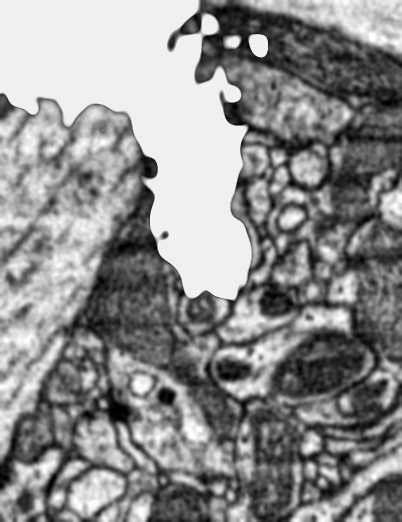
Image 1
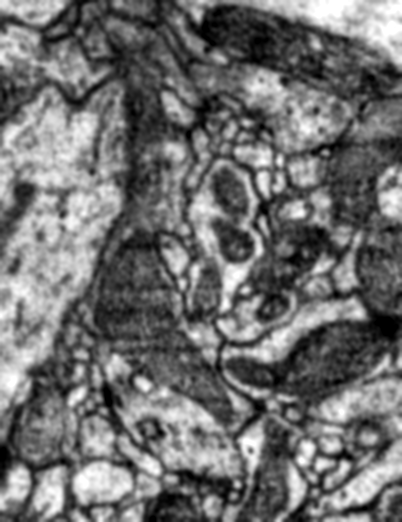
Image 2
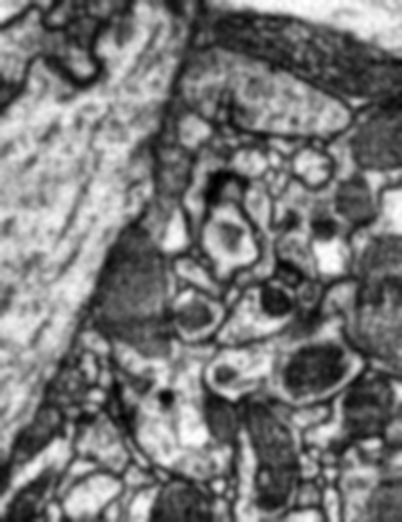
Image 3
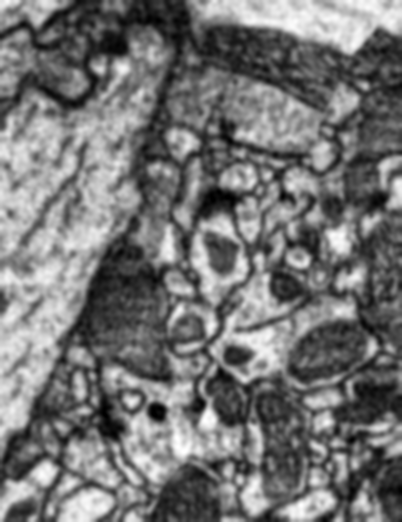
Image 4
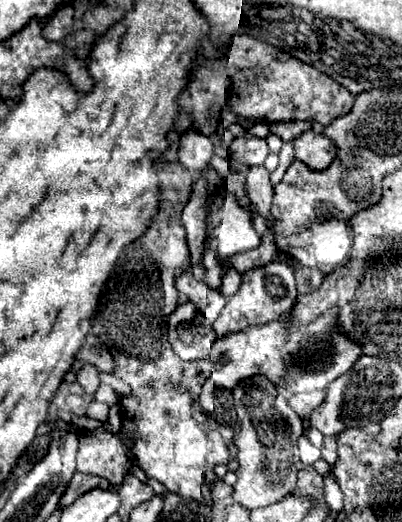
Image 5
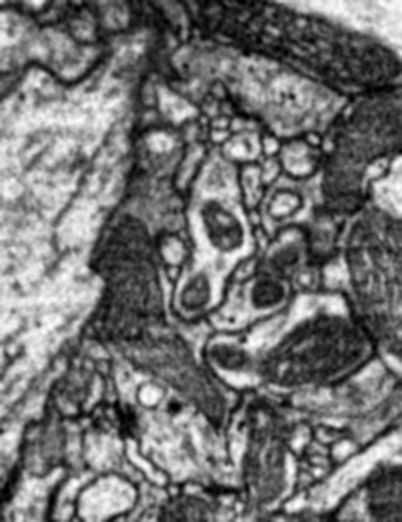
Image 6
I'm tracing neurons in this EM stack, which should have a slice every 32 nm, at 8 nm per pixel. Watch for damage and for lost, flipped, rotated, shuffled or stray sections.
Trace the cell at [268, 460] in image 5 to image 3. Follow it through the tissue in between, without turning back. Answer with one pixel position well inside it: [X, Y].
[259, 497]

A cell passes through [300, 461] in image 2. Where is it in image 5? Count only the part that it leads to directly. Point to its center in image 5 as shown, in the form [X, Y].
[373, 386]

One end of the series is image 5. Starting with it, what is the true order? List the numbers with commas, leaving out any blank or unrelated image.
5, 3, 4, 1, 6, 2

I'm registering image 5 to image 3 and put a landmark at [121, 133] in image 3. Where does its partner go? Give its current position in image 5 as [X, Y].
[120, 148]

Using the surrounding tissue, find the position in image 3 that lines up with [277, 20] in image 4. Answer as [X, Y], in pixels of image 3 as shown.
[286, 4]

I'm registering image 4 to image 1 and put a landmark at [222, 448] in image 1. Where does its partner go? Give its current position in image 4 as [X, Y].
[231, 432]

